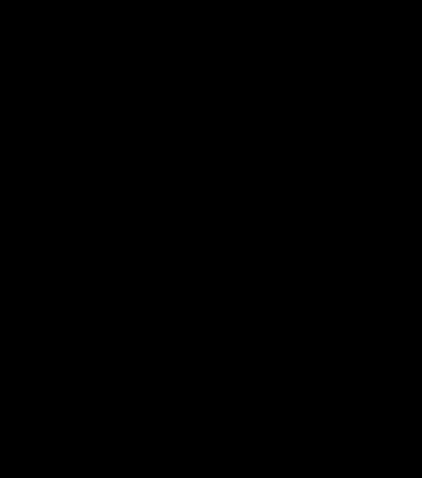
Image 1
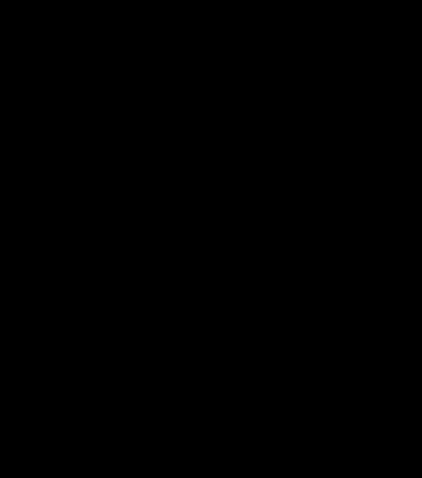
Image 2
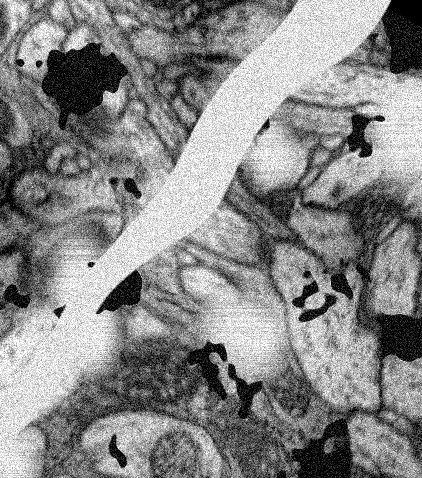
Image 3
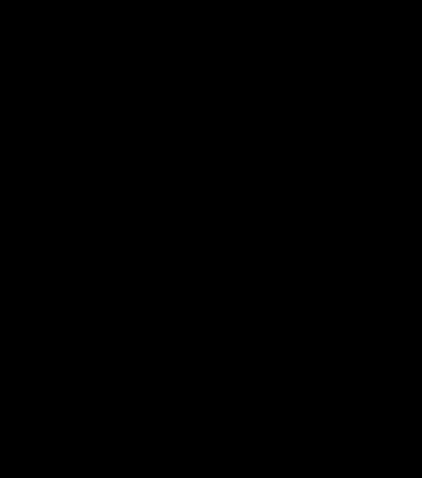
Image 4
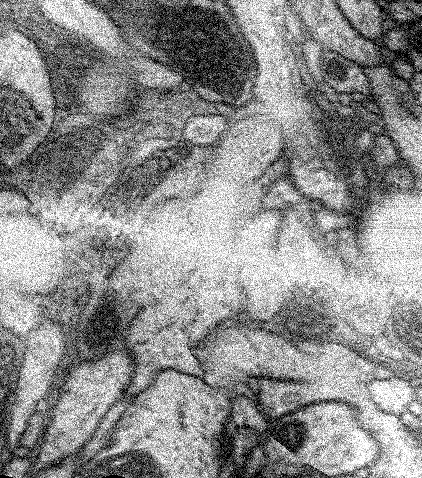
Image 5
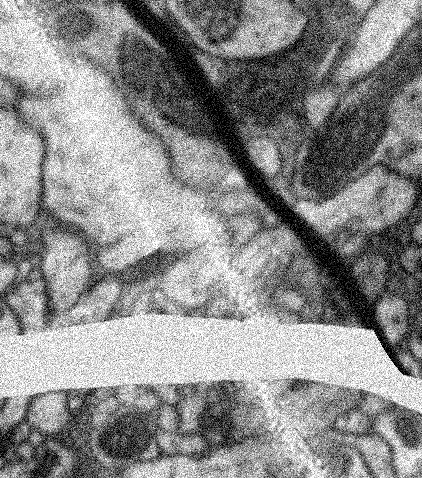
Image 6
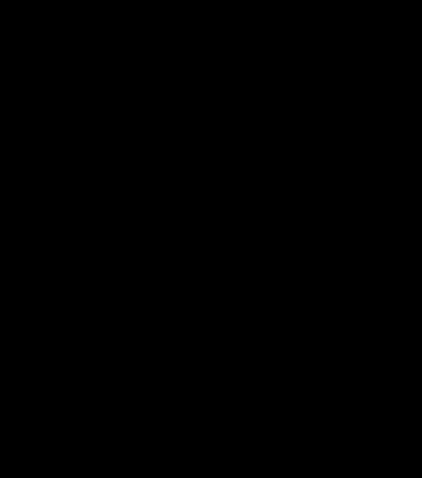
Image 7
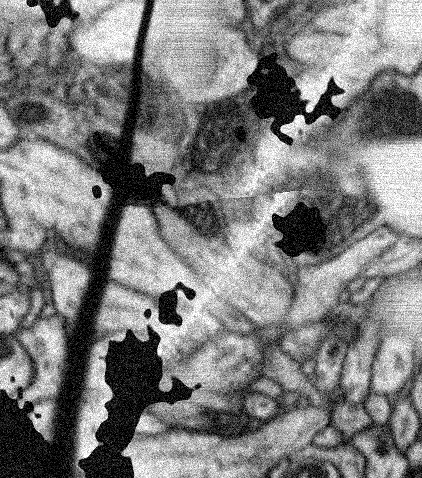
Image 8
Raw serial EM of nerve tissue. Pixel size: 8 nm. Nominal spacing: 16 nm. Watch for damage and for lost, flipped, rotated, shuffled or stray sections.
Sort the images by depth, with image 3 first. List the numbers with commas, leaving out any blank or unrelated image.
3, 8, 6, 5

